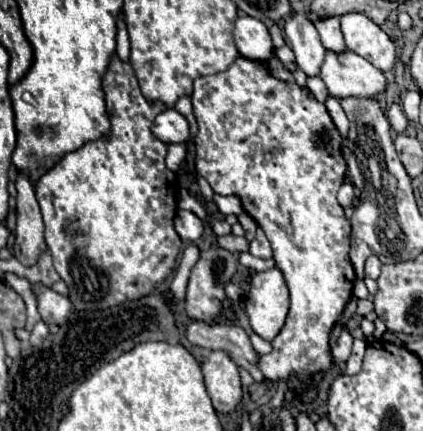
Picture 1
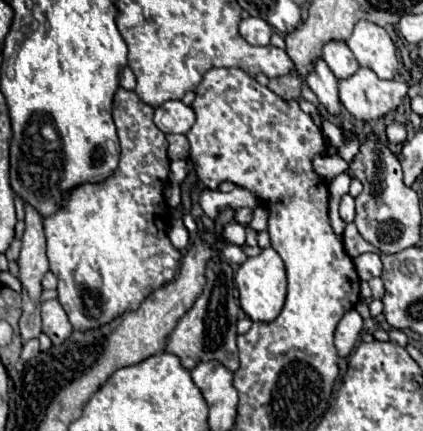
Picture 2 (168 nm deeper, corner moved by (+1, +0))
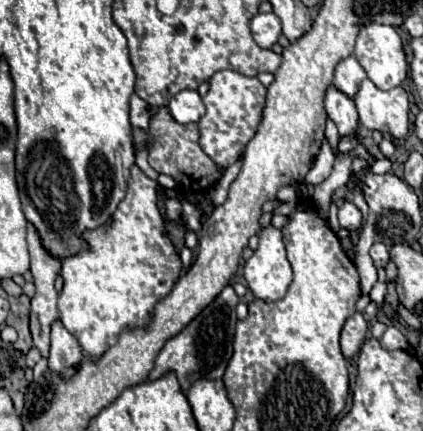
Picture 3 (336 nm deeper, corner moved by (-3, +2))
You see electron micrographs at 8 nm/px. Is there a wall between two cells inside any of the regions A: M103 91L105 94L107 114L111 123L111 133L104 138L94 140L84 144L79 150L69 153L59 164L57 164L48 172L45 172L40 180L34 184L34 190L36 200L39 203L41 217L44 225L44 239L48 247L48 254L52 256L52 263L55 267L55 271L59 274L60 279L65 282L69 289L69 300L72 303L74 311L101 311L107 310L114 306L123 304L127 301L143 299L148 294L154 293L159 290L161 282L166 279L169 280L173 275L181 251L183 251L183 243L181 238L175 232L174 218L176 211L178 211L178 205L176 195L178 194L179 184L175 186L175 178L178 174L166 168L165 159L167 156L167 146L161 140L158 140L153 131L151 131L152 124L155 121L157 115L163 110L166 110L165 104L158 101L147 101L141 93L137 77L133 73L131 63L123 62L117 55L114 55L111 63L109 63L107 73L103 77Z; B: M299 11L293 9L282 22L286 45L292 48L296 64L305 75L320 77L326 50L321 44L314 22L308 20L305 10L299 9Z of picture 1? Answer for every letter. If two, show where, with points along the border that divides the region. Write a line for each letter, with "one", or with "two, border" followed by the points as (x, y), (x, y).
A: one
B: one

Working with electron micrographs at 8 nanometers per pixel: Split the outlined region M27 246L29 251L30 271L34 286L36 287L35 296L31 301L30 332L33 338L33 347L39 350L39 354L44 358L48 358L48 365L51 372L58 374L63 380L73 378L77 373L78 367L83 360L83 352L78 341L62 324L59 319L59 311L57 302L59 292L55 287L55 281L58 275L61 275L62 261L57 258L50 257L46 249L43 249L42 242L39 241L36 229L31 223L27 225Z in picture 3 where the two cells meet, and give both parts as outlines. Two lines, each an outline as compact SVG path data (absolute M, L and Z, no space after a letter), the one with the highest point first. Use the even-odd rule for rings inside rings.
M31 223L27 225L27 246L29 251L30 271L34 286L36 287L35 296L31 301L31 309L29 312L30 317L30 332L33 338L33 347L39 350L39 354L44 358L49 357L49 350L51 346L51 328L59 319L59 311L57 302L59 298L59 292L55 287L55 281L58 275L61 275L62 261L58 261L57 258L50 257L47 254L46 249L43 249L42 242L39 241L36 229Z
M60 319L51 328L51 346L48 365L51 372L63 380L73 378L83 360L78 341L62 324Z

